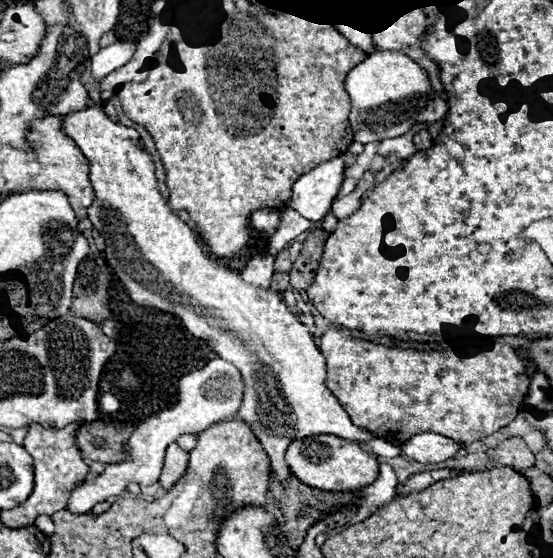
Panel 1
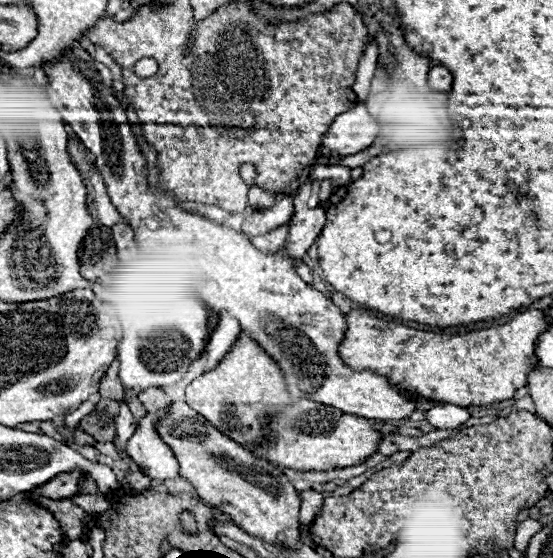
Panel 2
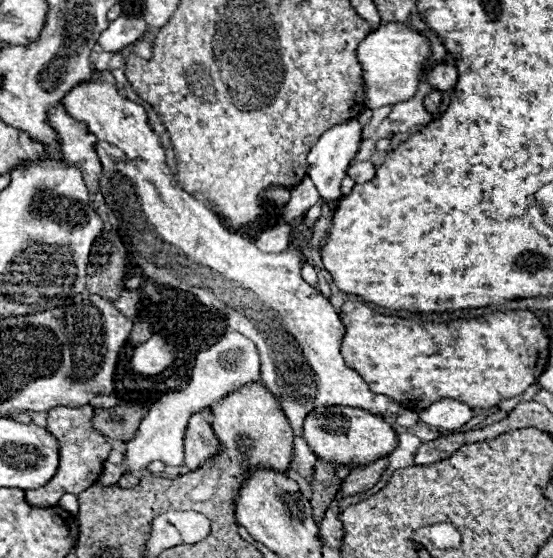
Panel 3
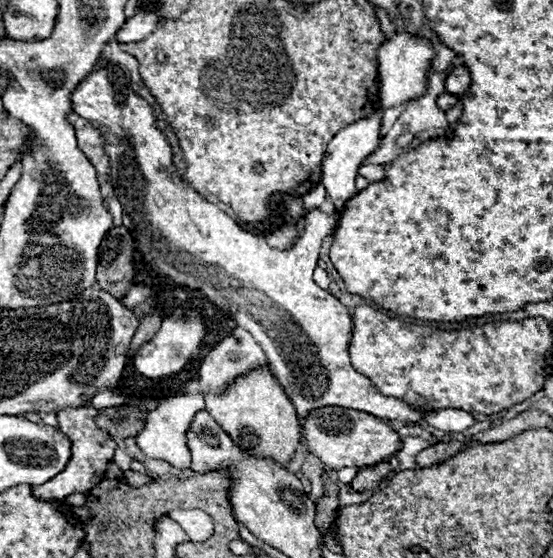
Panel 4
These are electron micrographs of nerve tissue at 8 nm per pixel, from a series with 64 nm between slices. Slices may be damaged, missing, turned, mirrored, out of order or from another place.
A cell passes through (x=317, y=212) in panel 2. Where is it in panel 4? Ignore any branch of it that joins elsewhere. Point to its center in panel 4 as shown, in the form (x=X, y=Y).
(x=307, y=333)

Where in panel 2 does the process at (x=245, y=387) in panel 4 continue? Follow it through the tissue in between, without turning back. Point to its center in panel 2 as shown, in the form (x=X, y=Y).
(x=237, y=397)

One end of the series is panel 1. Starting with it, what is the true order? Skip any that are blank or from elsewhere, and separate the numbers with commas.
1, 3, 4, 2

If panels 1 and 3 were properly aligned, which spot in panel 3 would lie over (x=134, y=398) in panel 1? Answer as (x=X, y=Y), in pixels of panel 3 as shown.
(x=155, y=375)

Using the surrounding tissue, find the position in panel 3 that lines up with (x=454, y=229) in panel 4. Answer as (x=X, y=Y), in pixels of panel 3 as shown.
(x=442, y=226)

